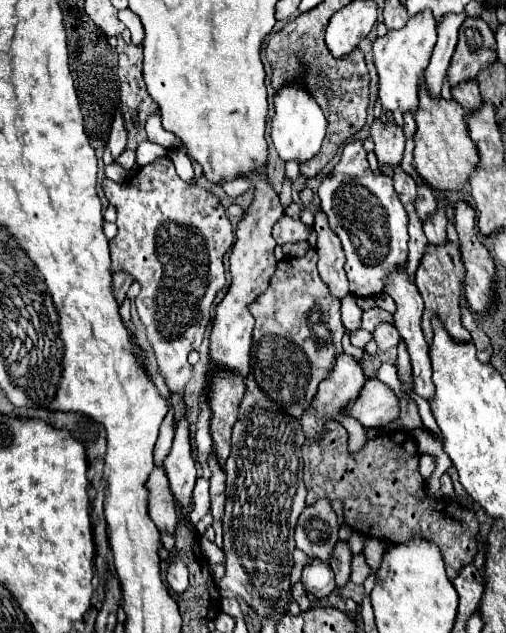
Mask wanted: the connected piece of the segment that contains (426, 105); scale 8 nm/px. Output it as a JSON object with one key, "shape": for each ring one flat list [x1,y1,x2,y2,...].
{"shape":[[422,83,422,97,418,105,418,113,414,113,418,131,416,131,416,149,414,149,414,167,424,177,424,181,438,193,450,193,468,189,470,177,478,169,478,149,470,139,470,131,466,127,466,109,458,105,454,99,438,99,430,101,426,93,426,85]]}

